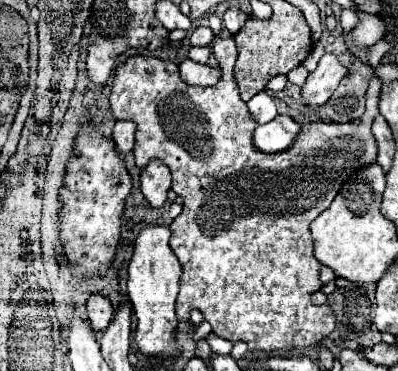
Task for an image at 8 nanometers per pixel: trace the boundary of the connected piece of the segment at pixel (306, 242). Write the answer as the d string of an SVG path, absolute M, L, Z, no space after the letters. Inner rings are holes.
M217 37L213 41L213 53L215 53L215 59L219 61L219 67L223 71L223 79L215 85L215 87L199 87L199 85L189 85L181 79L179 75L179 63L175 61L163 61L163 59L157 59L157 57L149 57L149 55L133 55L129 57L127 61L119 63L117 69L115 69L115 77L113 77L113 87L111 87L111 95L109 95L109 101L111 101L111 111L113 111L113 117L117 121L133 121L137 125L137 131L135 131L135 147L133 147L133 153L135 153L135 163L137 167L145 167L145 163L149 159L161 159L169 169L171 169L171 177L173 177L173 191L183 197L183 211L181 215L171 223L171 239L169 239L169 245L171 249L175 251L181 267L183 267L183 275L181 275L181 291L179 291L179 297L177 297L177 305L175 305L175 313L177 313L177 319L183 321L183 323L191 323L191 309L199 309L203 313L203 317L211 323L213 327L213 333L217 333L219 337L231 341L231 343L247 343L249 351L265 351L265 353L273 353L273 351L281 351L281 353L289 353L289 351L301 351L301 349L307 349L315 343L321 343L325 337L331 335L331 331L335 329L335 317L333 317L333 311L331 307L325 303L325 305L313 305L309 295L319 291L321 289L321 279L319 279L319 269L321 269L321 263L315 259L313 255L313 239L311 239L311 221L331 205L333 197L337 195L337 191L341 189L341 185L347 181L347 177L359 169L359 167L365 167L369 163L375 161L375 155L377 155L377 145L375 145L375 139L371 135L371 123L375 119L375 115L379 113L379 89L381 89L381 83L379 79L375 77L371 81L371 87L367 91L367 109L363 113L363 117L351 121L351 123L343 123L343 125L337 125L337 123L311 123L311 125L305 125L303 131L299 133L299 139L283 153L275 153L275 155L269 155L269 153L263 153L255 147L253 143L253 131L257 127L257 121L251 117L249 109L247 109L247 103L239 97L239 85L235 81L235 75L233 75L233 67L235 67L235 61L237 61L237 47L235 47L235 41L231 37L227 39L221 39Z

